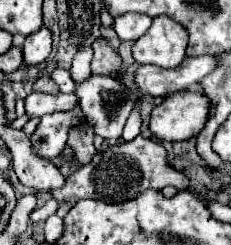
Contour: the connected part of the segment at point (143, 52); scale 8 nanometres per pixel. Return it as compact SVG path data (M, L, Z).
M168 16L152 20L148 32L132 46L132 56L138 64L154 64L160 68L174 68L186 56L188 34Z

